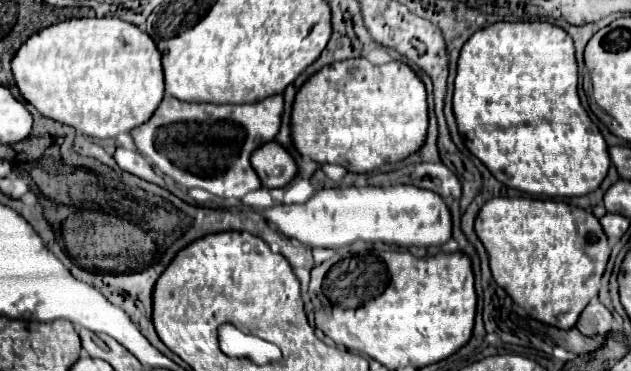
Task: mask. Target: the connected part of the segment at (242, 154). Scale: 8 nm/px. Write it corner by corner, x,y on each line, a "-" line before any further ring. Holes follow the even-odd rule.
164,95
156,113
140,127
132,129
132,139
136,149
156,165
164,175
172,177
176,183
184,187
198,187
218,197
236,197
242,199
248,191
262,187
254,167
250,165
250,155
254,149
264,143
276,139
284,113
284,95
272,95
272,99
262,99
260,103
250,103
244,107
220,107
216,103
180,103
180,99
172,99
172,95
-
184,145
200,145
200,153
192,151
-
200,159
216,159
214,163
200,163

